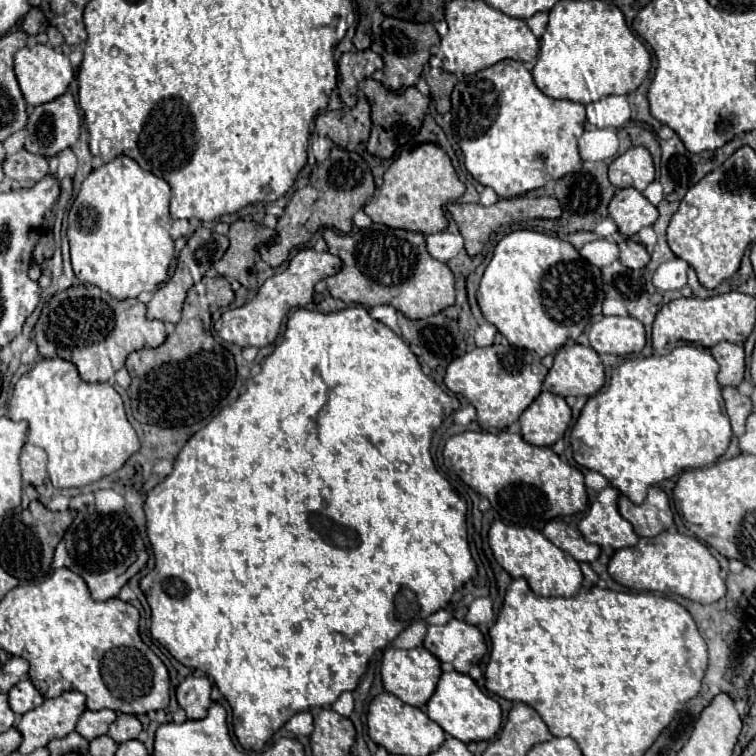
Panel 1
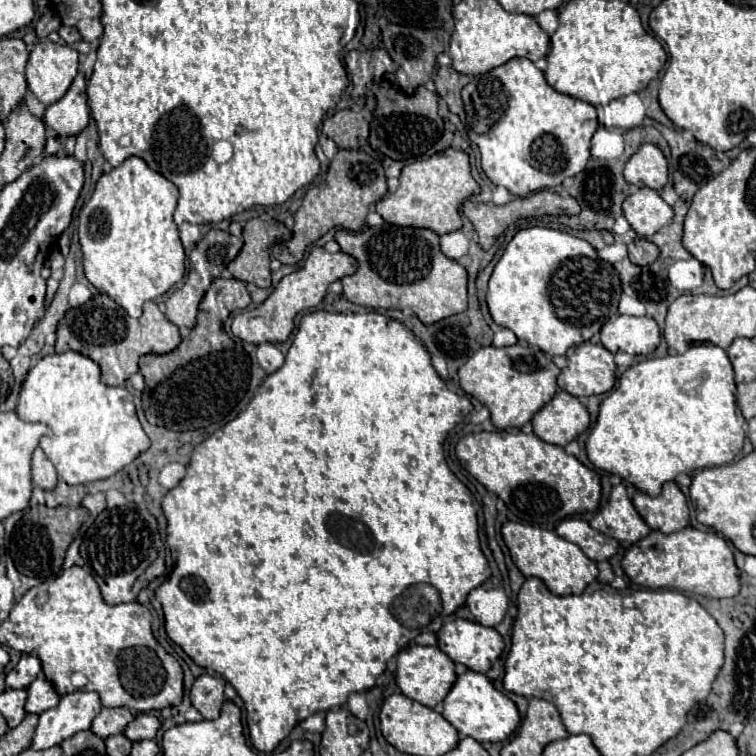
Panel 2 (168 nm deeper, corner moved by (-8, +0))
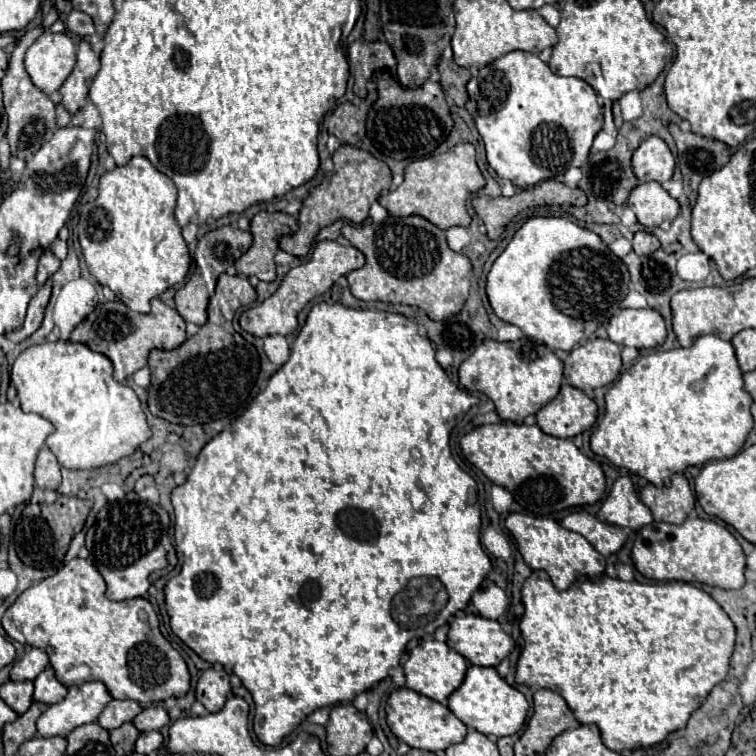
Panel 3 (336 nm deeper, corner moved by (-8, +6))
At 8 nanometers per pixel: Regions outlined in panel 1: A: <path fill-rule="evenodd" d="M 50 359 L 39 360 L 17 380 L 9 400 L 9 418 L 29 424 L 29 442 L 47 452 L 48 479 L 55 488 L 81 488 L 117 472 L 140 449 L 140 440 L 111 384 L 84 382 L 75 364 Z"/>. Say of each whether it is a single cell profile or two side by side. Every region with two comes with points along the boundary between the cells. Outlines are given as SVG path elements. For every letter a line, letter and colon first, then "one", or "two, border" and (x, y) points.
A: one

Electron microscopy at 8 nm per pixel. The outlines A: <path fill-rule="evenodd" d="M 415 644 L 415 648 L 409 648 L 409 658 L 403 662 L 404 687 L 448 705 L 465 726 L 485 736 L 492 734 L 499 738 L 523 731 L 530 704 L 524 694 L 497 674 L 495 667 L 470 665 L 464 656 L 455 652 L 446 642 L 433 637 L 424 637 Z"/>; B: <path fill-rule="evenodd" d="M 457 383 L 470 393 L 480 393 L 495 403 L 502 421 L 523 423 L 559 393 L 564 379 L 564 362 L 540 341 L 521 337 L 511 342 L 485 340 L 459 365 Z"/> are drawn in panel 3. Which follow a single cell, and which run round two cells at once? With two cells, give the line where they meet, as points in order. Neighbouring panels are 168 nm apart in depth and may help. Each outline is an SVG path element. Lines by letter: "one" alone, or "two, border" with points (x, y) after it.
A: two, border (469, 664), (462, 681), (448, 696), (448, 704)
B: one

